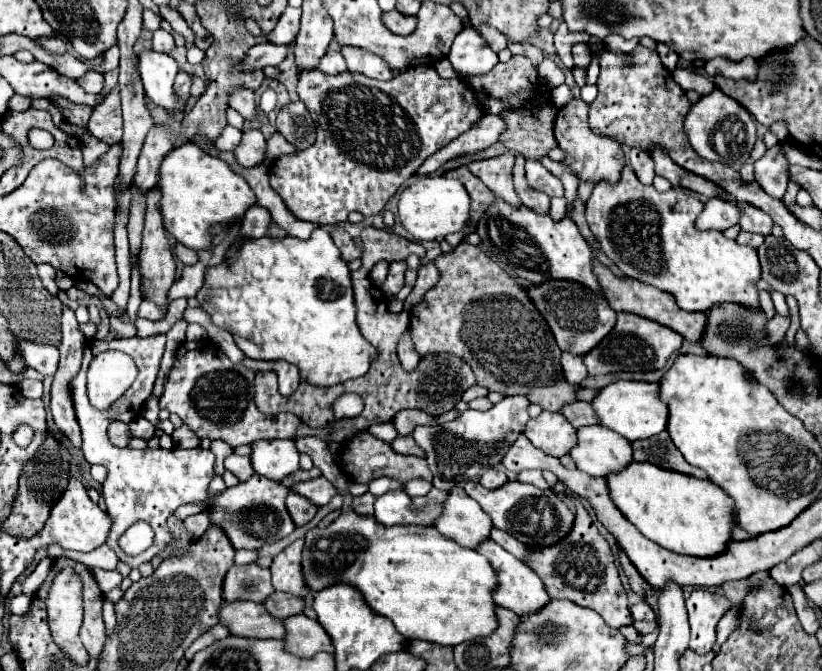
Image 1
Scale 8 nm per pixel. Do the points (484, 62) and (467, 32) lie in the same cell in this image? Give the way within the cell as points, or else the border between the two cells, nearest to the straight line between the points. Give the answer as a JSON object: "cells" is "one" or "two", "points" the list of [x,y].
{"cells":"one","points":[[472,53]]}

